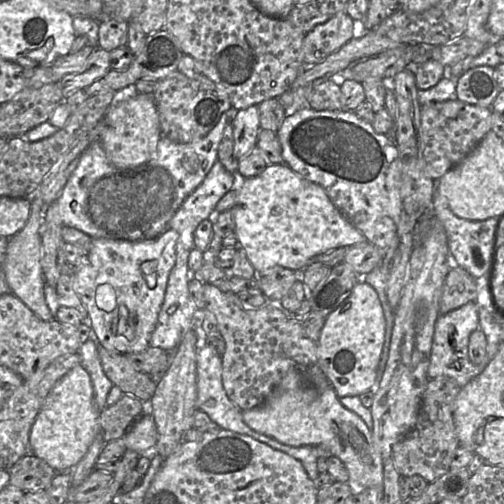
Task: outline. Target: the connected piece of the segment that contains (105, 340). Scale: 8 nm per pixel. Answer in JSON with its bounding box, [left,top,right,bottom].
[73,229,178,354]

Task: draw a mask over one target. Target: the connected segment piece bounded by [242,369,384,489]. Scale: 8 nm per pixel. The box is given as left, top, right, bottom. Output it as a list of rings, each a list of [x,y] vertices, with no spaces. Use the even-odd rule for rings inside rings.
[[[290,369],[271,395],[262,404],[242,411],[242,417],[251,429],[286,445],[293,447],[327,445],[333,455],[346,466],[349,472],[349,482],[353,487],[357,489],[383,488],[384,461],[379,447],[373,439],[372,431],[360,416],[341,404],[332,384],[323,392],[318,392],[312,386],[304,383],[304,377],[300,371]]]

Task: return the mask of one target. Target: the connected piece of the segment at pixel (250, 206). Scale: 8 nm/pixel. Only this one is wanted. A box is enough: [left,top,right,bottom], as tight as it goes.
[232,164,366,274]

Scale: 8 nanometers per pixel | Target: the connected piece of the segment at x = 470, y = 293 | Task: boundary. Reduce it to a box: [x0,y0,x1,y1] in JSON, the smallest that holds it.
[439,266,478,315]

